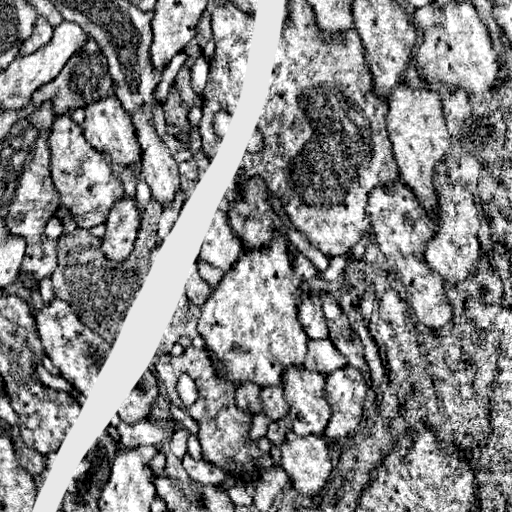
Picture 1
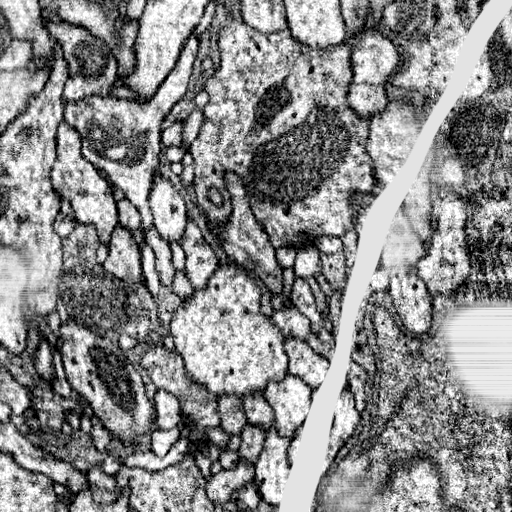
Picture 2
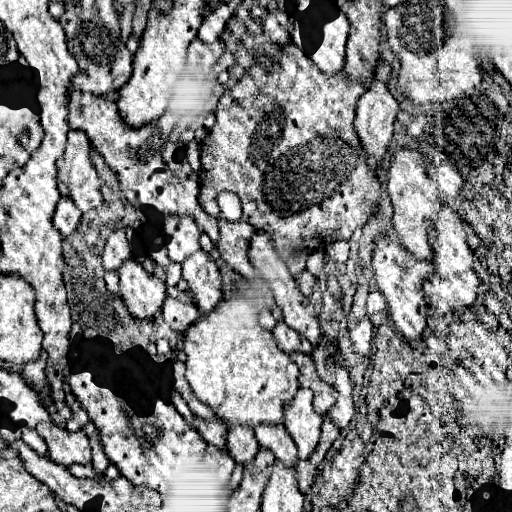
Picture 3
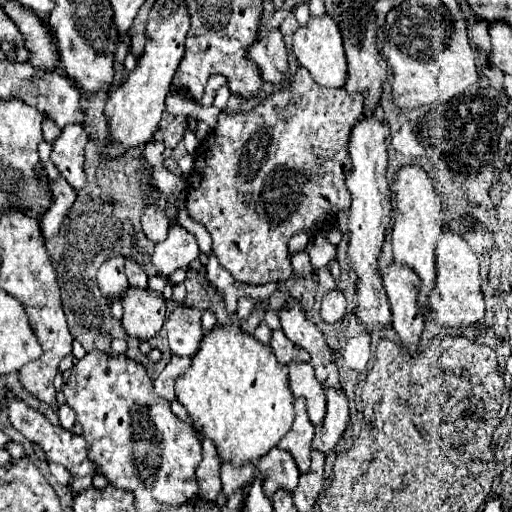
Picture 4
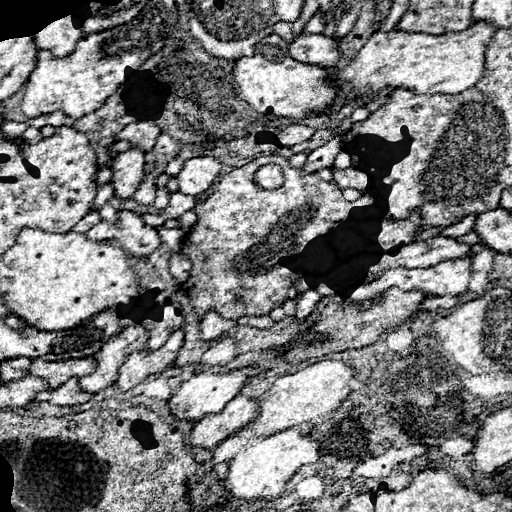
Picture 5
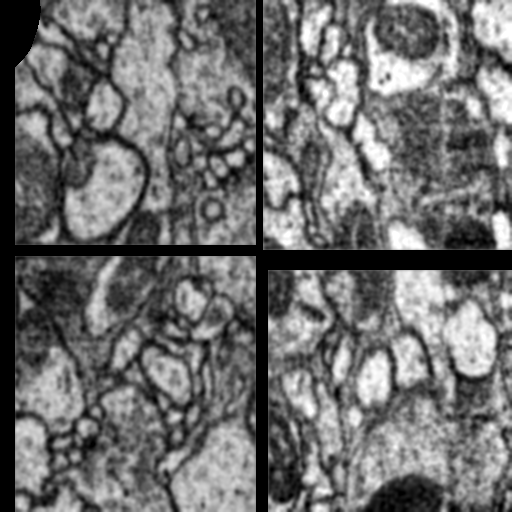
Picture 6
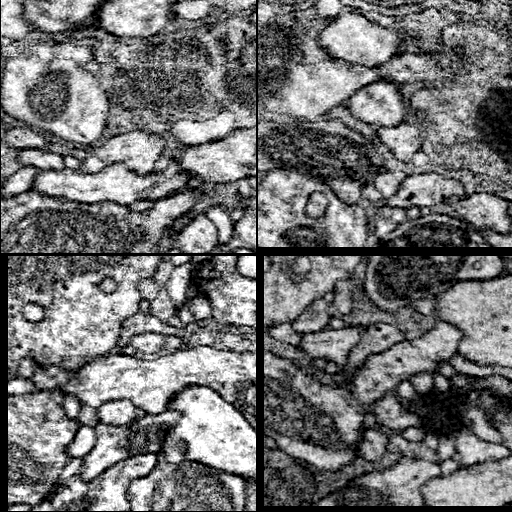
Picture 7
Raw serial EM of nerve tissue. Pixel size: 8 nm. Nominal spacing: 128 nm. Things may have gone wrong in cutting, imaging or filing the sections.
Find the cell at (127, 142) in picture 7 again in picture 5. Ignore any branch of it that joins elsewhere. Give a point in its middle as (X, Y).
(452, 277)

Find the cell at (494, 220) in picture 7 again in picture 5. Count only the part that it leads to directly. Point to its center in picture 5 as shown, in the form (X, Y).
(115, 353)

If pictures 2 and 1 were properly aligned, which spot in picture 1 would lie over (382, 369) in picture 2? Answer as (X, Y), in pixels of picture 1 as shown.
(392, 373)

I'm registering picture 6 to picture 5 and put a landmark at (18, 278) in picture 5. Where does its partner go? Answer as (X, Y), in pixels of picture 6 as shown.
(215, 497)

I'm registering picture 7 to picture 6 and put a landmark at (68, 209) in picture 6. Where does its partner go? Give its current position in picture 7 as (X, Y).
(207, 455)

